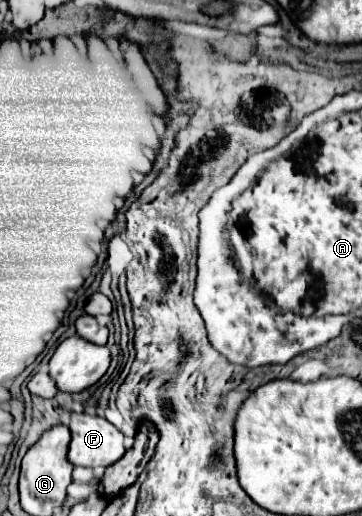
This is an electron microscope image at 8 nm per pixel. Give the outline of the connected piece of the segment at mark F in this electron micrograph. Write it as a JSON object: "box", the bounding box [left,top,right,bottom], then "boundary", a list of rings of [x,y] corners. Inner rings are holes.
{"box":[68,413,126,467],"boundary":[[[72,413],[68,461],[76,467],[110,467],[126,447],[124,435],[106,419],[88,413]]]}

